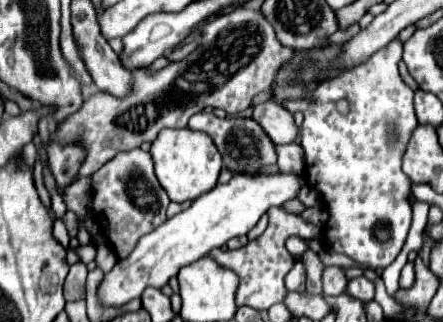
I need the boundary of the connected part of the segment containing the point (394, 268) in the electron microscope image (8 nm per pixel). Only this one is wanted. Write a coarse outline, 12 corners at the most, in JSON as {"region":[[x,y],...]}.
{"region":[[401,252],[391,266],[383,270],[387,294],[395,296],[399,290],[399,272],[407,262]]}

